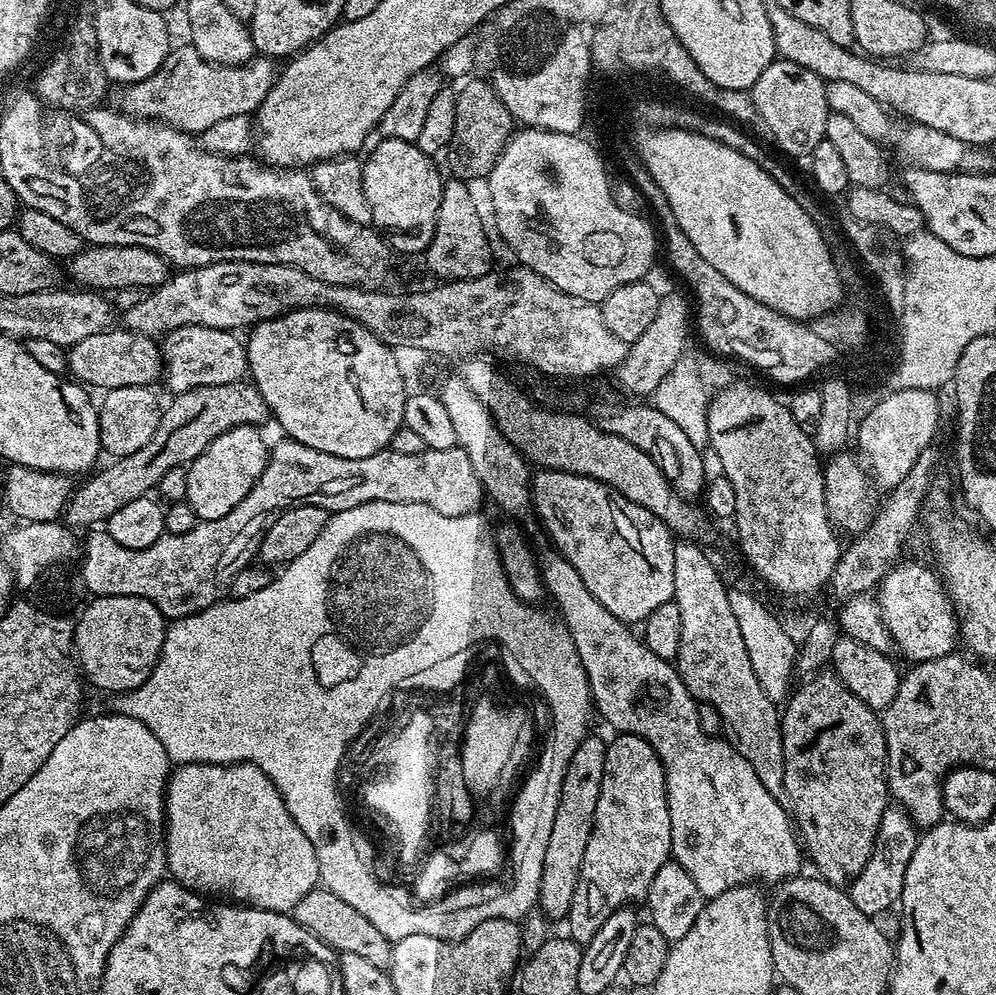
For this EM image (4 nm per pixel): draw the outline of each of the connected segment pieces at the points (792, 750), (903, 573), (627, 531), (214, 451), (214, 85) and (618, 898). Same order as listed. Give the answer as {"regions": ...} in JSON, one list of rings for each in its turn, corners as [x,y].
{"regions":[[[[831,670],[821,671],[813,675],[800,689],[793,691],[789,695],[782,708],[780,718],[780,733],[782,734],[782,746],[784,747],[784,781],[786,782],[787,803],[790,805],[791,813],[794,815],[794,824],[798,829],[799,837],[806,847],[806,856],[812,859],[815,875],[825,880],[828,884],[837,886],[847,886],[851,884],[858,874],[866,866],[870,854],[874,850],[874,838],[878,834],[878,826],[882,814],[890,807],[890,797],[888,795],[888,755],[886,754],[886,738],[884,737],[884,726],[881,717],[877,715],[873,708],[866,706],[862,698],[854,698],[850,690],[836,677],[836,673]]],[[[910,560],[905,564],[897,562],[888,569],[878,585],[878,603],[886,630],[890,630],[895,651],[900,651],[908,662],[942,658],[958,644],[956,610],[937,573],[929,565],[928,568]]],[[[558,470],[537,471],[532,477],[531,489],[532,508],[534,512],[540,515],[540,520],[544,523],[549,538],[556,543],[553,544],[555,551],[560,552],[566,559],[571,561],[574,570],[578,570],[578,574],[582,576],[582,582],[586,584],[586,590],[590,590],[590,594],[594,594],[594,598],[598,598],[598,602],[602,602],[602,606],[606,606],[606,610],[610,610],[610,614],[614,614],[614,618],[618,618],[624,621],[625,624],[632,626],[635,625],[635,620],[636,623],[644,621],[654,610],[658,610],[658,606],[672,600],[674,594],[674,536],[653,512],[645,508],[639,508],[637,504],[626,503],[624,496],[618,494],[618,490],[614,490],[608,484],[598,482],[594,478],[570,474],[569,472],[559,472]]],[[[238,426],[234,430],[226,430],[191,464],[187,465],[188,493],[186,499],[188,505],[196,511],[200,520],[213,520],[222,518],[250,494],[254,482],[262,474],[262,470],[268,461],[269,445],[264,445],[260,437],[261,429],[256,426]]],[[[184,42],[181,48],[173,47],[162,62],[162,66],[150,78],[137,84],[129,84],[123,89],[119,107],[129,116],[142,120],[156,120],[161,126],[176,128],[180,132],[201,134],[208,127],[232,115],[248,116],[255,113],[261,102],[270,94],[272,85],[276,83],[278,68],[275,68],[269,57],[257,55],[245,64],[226,66],[225,64],[211,64],[191,43]]],[[[625,734],[614,736],[613,740],[609,739],[607,741],[606,770],[602,774],[602,786],[598,794],[598,810],[594,810],[594,826],[590,830],[590,842],[586,842],[586,854],[582,854],[582,866],[578,874],[578,886],[574,890],[574,902],[570,902],[570,910],[566,917],[567,935],[581,946],[591,942],[594,934],[598,934],[602,922],[606,922],[606,918],[610,918],[610,914],[614,914],[619,908],[635,905],[635,900],[643,901],[650,890],[650,882],[654,882],[654,874],[658,874],[658,870],[662,870],[662,866],[669,863],[672,856],[672,823],[670,822],[670,810],[668,809],[667,779],[664,777],[663,762],[650,746],[650,742],[642,737]]]]}

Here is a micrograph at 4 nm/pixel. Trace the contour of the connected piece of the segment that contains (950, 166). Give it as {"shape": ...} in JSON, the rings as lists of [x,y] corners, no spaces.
{"shape":[[[840,80],[827,81],[828,89],[826,90],[826,98],[828,99],[829,109],[838,114],[846,114],[846,118],[851,120],[858,125],[858,130],[862,130],[862,134],[866,134],[870,138],[874,138],[874,142],[878,142],[885,149],[897,152],[900,156],[905,156],[909,161],[909,165],[918,168],[930,168],[935,172],[954,172],[965,167],[964,164],[968,160],[968,152],[970,152],[969,145],[963,144],[958,138],[948,136],[944,132],[934,130],[930,126],[925,124],[918,124],[913,122],[911,119],[900,120],[904,118],[897,118],[888,108],[883,104],[876,101],[875,98],[871,97],[864,90],[860,90],[858,86],[851,82],[844,82]]]}

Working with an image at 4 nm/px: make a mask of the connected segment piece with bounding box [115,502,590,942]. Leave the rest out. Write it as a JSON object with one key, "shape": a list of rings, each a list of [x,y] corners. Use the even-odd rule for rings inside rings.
{"shape":[[[366,502],[362,506],[354,506],[350,510],[342,510],[329,515],[326,526],[318,538],[298,558],[294,558],[289,564],[279,569],[278,575],[272,579],[266,590],[258,590],[249,596],[228,598],[223,602],[217,602],[211,608],[205,608],[203,612],[195,612],[193,616],[183,616],[180,620],[172,620],[167,625],[162,642],[162,650],[150,678],[142,682],[132,692],[117,695],[115,711],[122,716],[132,716],[138,722],[142,722],[162,742],[169,761],[181,764],[234,764],[247,762],[256,765],[257,768],[267,774],[274,782],[274,786],[280,791],[280,797],[284,799],[286,810],[294,818],[294,822],[310,838],[310,846],[314,846],[314,854],[318,858],[318,870],[320,871],[320,884],[330,889],[342,902],[354,906],[358,914],[364,915],[373,926],[390,941],[398,941],[402,938],[410,938],[410,934],[430,934],[443,940],[461,940],[474,926],[482,926],[482,922],[502,918],[503,920],[519,921],[527,917],[537,907],[540,897],[540,879],[542,878],[542,862],[546,858],[546,846],[550,842],[550,830],[554,826],[554,814],[558,806],[558,798],[562,790],[562,778],[566,774],[566,766],[570,766],[570,757],[574,750],[589,735],[588,708],[590,712],[590,693],[588,691],[588,675],[578,658],[578,650],[570,638],[567,628],[561,626],[555,619],[551,620],[544,612],[539,612],[536,606],[525,602],[519,596],[512,593],[512,587],[500,564],[500,554],[496,550],[495,543],[484,533],[484,520],[480,514],[470,516],[443,516],[438,510],[430,510],[425,504],[403,504],[402,502]],[[480,704],[492,704],[492,708],[504,708],[504,712],[524,712],[524,720],[528,720],[528,744],[524,744],[524,752],[512,760],[512,768],[502,777],[504,784],[513,784],[516,788],[499,788],[493,786],[484,792],[476,792],[476,788],[470,788],[468,775],[462,774],[462,762],[468,759],[464,748],[468,748],[468,728],[472,728],[472,716],[476,716],[476,708]],[[388,772],[400,772],[392,784],[388,784]],[[428,880],[428,904],[424,904],[424,883]]]}

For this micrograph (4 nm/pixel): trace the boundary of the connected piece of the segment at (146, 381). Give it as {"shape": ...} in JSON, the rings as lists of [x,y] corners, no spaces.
{"shape":[[[112,326],[98,334],[90,334],[90,338],[82,338],[82,342],[71,345],[67,349],[68,368],[75,379],[89,389],[102,388],[109,390],[118,387],[144,387],[154,385],[162,376],[162,352],[157,341],[150,336],[143,336],[141,332],[129,332],[123,326]]]}

